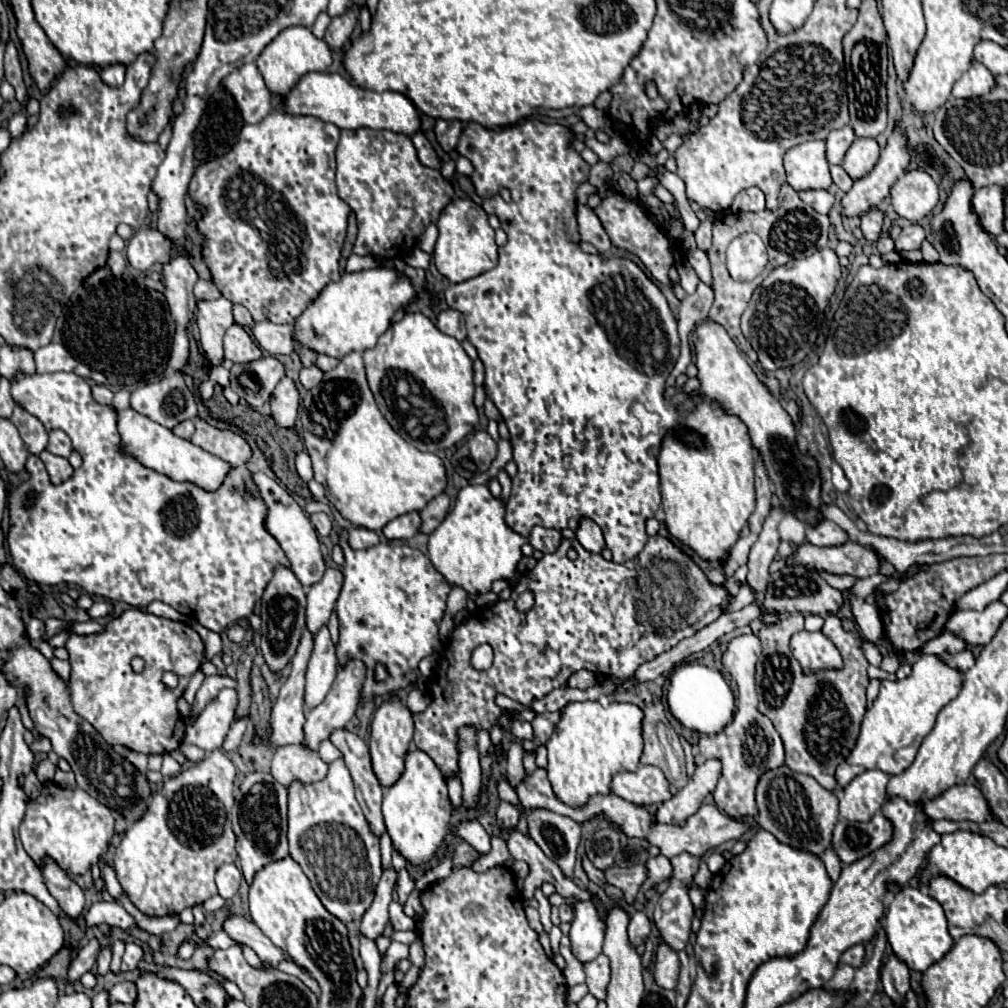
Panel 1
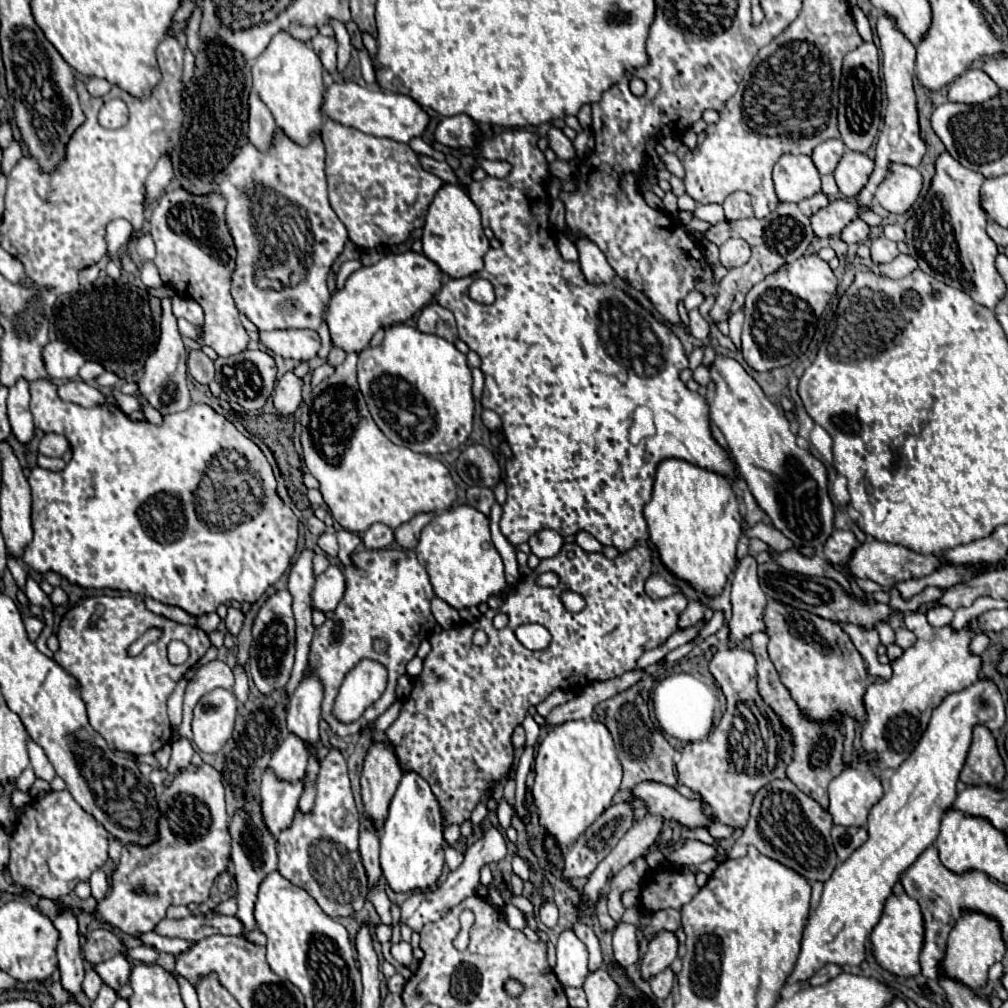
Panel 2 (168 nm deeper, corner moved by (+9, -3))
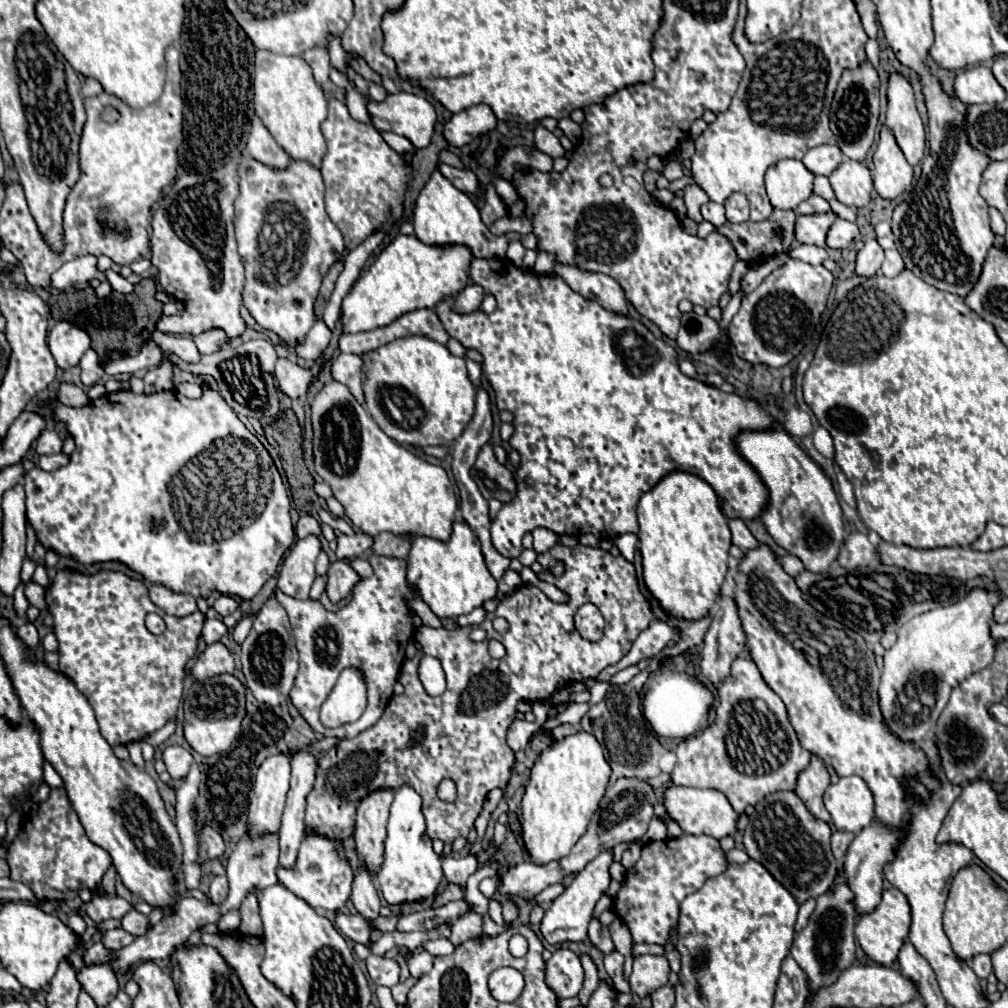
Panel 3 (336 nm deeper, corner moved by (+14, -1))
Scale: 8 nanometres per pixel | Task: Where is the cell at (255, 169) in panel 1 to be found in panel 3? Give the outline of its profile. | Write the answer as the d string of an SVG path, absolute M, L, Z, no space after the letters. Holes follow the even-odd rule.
M242 155L238 165L240 195L234 201L234 231L242 261L248 259L248 273L242 291L244 307L256 323L276 333L288 345L304 339L316 321L314 301L322 277L344 253L340 229L324 209L324 181L308 161L292 159L288 167L274 169Z

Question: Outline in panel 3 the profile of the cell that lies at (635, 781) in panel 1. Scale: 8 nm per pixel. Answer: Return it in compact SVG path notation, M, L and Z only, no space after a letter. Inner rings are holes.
M666 787L664 789L664 807L672 821L680 825L686 835L710 835L714 839L722 839L726 835L734 835L738 815L732 811L728 799L712 789L692 789L692 787Z

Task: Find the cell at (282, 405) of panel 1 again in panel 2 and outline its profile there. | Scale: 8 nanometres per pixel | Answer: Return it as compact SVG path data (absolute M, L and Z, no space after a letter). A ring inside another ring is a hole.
M291 371L277 381L273 391L273 403L279 409L279 415L291 415L297 411L297 407L301 405L301 389L303 379Z

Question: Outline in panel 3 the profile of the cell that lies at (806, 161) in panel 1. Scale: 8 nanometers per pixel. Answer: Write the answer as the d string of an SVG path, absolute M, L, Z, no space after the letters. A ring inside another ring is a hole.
M782 159L768 167L766 171L766 191L772 207L776 209L796 209L800 201L808 199L812 195L812 183L814 183L814 173L804 167L802 161L796 159Z

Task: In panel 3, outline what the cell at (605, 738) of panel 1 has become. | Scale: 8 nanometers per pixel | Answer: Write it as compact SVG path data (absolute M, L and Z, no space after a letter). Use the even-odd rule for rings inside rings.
M578 731L574 735L568 735L564 739L552 741L536 759L528 783L526 793L522 799L522 831L524 831L524 843L528 851L528 859L544 865L554 859L560 859L568 855L568 851L576 845L576 841L586 833L586 825L590 823L592 815L598 809L600 799L606 793L608 781L610 781L612 769L604 757L604 749L598 743L598 739L592 733Z

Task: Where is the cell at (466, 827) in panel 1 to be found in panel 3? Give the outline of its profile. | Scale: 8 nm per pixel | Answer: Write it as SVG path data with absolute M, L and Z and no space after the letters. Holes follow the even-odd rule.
M568 947L556 949L552 957L546 961L548 987L558 995L558 999L576 997L578 991L582 989L582 981L584 969L580 965L578 955Z

